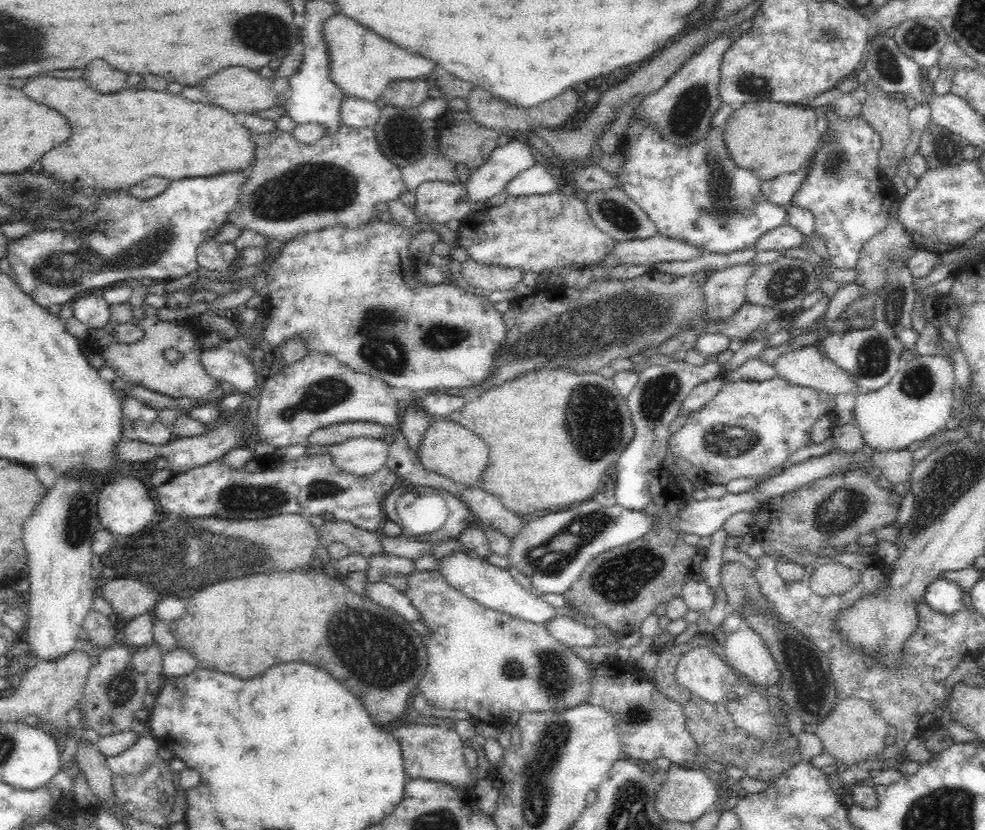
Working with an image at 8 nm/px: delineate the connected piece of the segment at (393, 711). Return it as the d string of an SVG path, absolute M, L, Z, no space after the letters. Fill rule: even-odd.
M274 570L270 573L253 574L210 584L210 586L201 588L198 592L195 592L189 599L185 599L184 614L180 618L172 620L169 623L169 627L174 635L177 646L191 652L196 659L198 667L218 670L218 672L224 672L224 674L232 674L236 678L254 678L260 672L264 672L270 666L280 664L280 662L302 660L302 662L314 664L314 666L330 672L340 684L344 684L344 688L348 688L364 704L364 708L366 708L366 712L370 715L370 719L372 719L372 723L374 724L386 724L386 722L390 722L394 718L400 718L404 714L406 706L410 706L411 704L412 695L416 691L416 686L424 677L424 672L428 668L428 663L426 663L426 647L424 647L422 639L420 639L420 634L412 629L410 621L392 613L390 609L380 607L380 605L374 603L367 595L359 596L354 593L341 577L326 576L324 572Z

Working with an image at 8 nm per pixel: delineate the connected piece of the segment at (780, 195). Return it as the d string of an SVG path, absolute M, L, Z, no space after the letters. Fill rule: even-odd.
M808 160L804 166L795 173L784 173L783 175L777 176L776 178L762 181L760 184L760 195L764 196L771 204L776 204L777 206L788 206L793 198L793 194L800 188L804 176L808 174L808 163L811 161Z

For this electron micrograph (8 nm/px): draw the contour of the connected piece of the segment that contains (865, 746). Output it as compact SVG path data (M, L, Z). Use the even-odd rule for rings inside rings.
M858 698L837 701L828 716L817 725L815 732L822 741L822 750L833 756L839 766L862 766L862 762L880 755L884 750L884 738L888 734L888 724L874 712L870 703Z

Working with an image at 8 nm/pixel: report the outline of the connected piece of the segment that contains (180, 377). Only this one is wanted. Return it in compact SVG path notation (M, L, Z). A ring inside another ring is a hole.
M129 301L126 303L109 305L110 318L102 328L90 329L88 341L93 340L96 352L104 357L104 364L115 371L115 375L124 383L126 391L138 383L150 392L170 396L175 399L187 397L198 401L198 405L206 402L205 397L220 387L218 379L210 377L200 363L200 336L210 331L206 328L192 329L189 318L185 320L159 320L153 305L145 302ZM121 324L134 324L144 331L141 339L134 343L120 343L114 338L114 330ZM174 348L182 354L182 360L177 364L168 363L162 352Z

